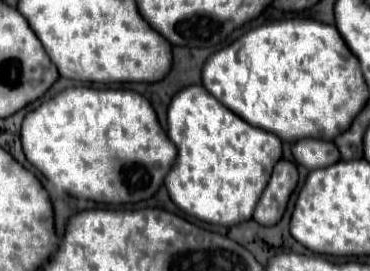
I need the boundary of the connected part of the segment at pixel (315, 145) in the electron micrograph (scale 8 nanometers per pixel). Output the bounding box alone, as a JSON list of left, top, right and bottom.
[292,139,340,169]

